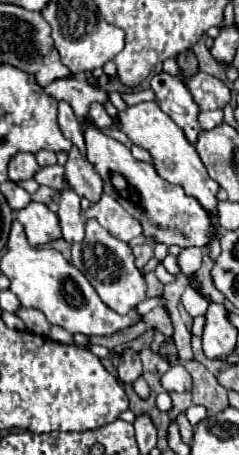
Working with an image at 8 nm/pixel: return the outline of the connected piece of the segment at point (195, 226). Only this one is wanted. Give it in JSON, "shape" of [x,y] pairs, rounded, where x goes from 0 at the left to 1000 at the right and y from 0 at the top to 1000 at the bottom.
{"shape":[[[385,264],[351,281],[351,308],[360,308],[360,347],[402,365],[402,378],[427,387],[435,422],[460,426],[502,453],[519,453],[527,466],[544,466],[594,492],[603,510],[569,527],[552,527],[561,536],[678,532],[695,541],[745,536],[762,545],[787,541],[854,545],[870,536],[887,510],[887,484],[820,435],[778,431],[753,409],[711,404],[686,391],[661,391],[661,378],[628,356],[569,352],[527,316],[460,299],[435,299],[427,286],[402,281]]]}

